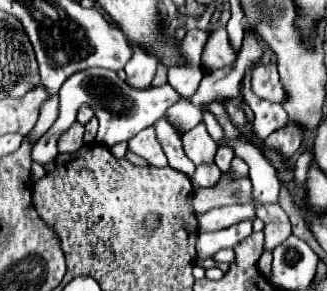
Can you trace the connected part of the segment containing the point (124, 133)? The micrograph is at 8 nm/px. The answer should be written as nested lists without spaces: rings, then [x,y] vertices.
[[[109,69],[79,71],[79,73],[71,75],[71,79],[67,79],[63,83],[63,87],[59,89],[59,117],[53,123],[53,127],[47,131],[47,135],[43,135],[43,139],[37,141],[31,157],[43,165],[51,163],[55,159],[55,155],[59,153],[57,151],[59,137],[75,123],[75,115],[81,105],[89,105],[99,119],[97,141],[107,147],[113,147],[115,143],[129,141],[141,129],[153,125],[159,117],[163,117],[167,113],[167,107],[171,107],[171,103],[175,103],[175,99],[179,99],[179,95],[175,95],[175,89],[171,85],[135,91],[135,87],[127,87],[127,83],[121,81],[115,71],[109,71]]]

